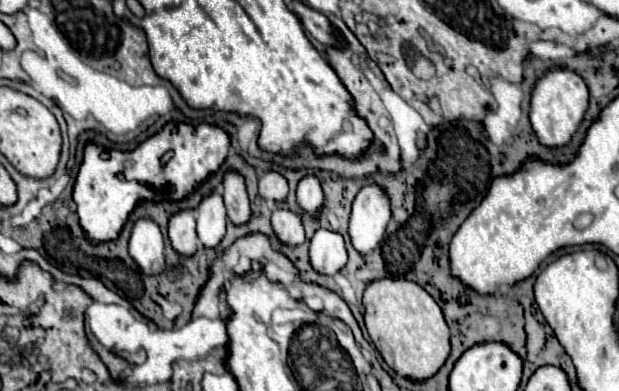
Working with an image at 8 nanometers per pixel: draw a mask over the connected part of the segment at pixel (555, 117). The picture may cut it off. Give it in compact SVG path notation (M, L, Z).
M552 68L552 70L544 72L536 80L532 94L530 94L532 128L538 136L538 140L550 148L562 146L572 138L572 134L576 132L586 108L588 108L588 88L586 88L584 80L568 68Z

